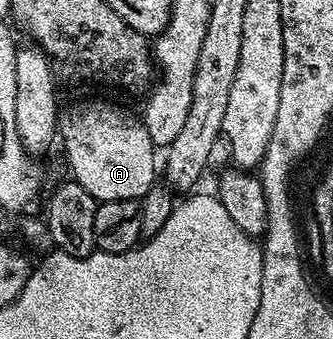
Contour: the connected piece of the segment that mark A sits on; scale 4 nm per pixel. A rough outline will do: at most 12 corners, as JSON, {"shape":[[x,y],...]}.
{"shape":[[113,104],[59,116],[72,179],[140,200],[159,172],[144,119]]}

